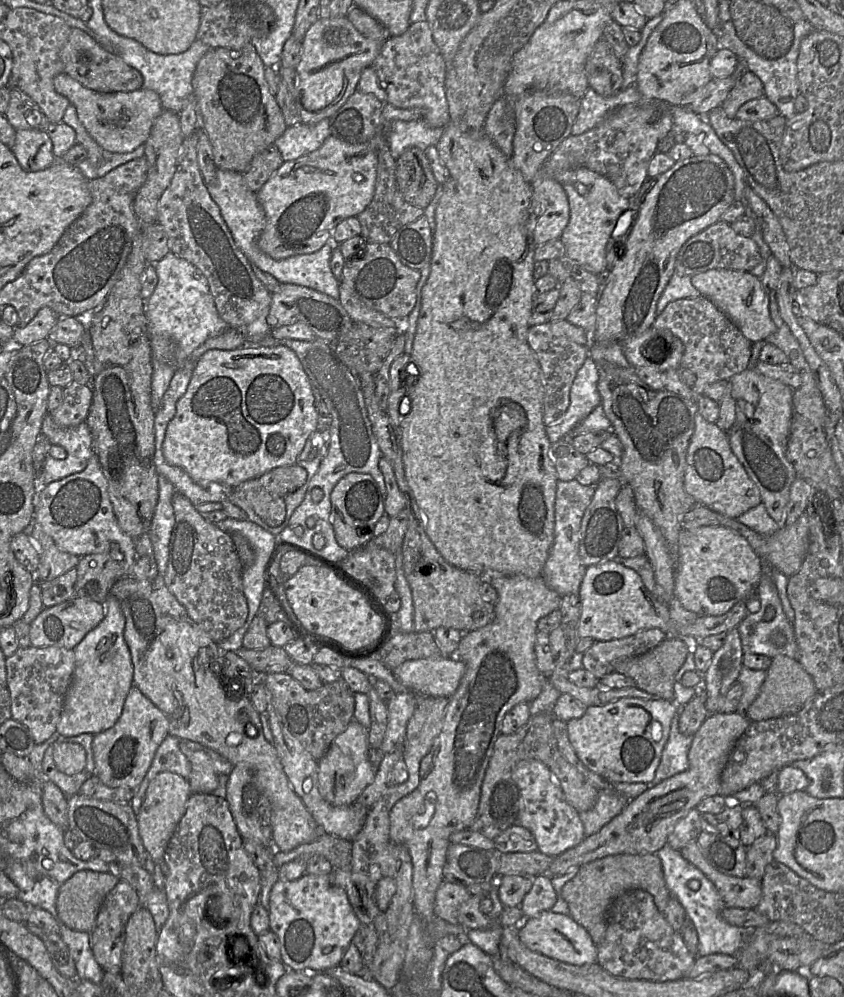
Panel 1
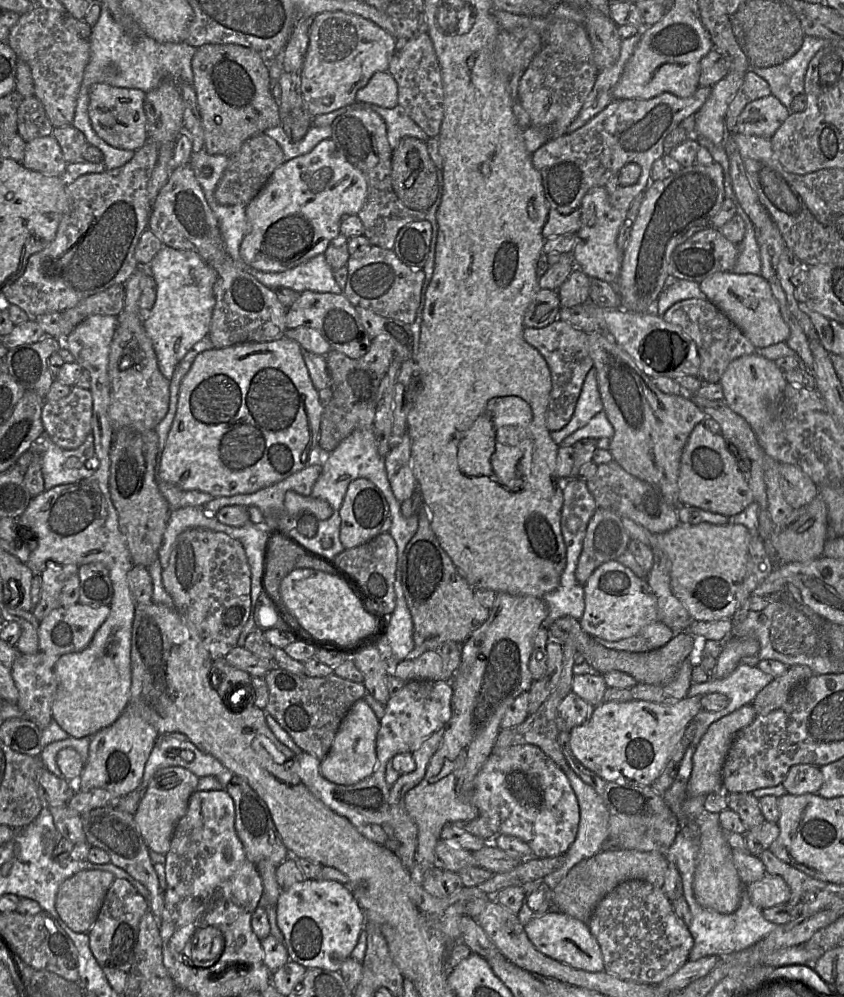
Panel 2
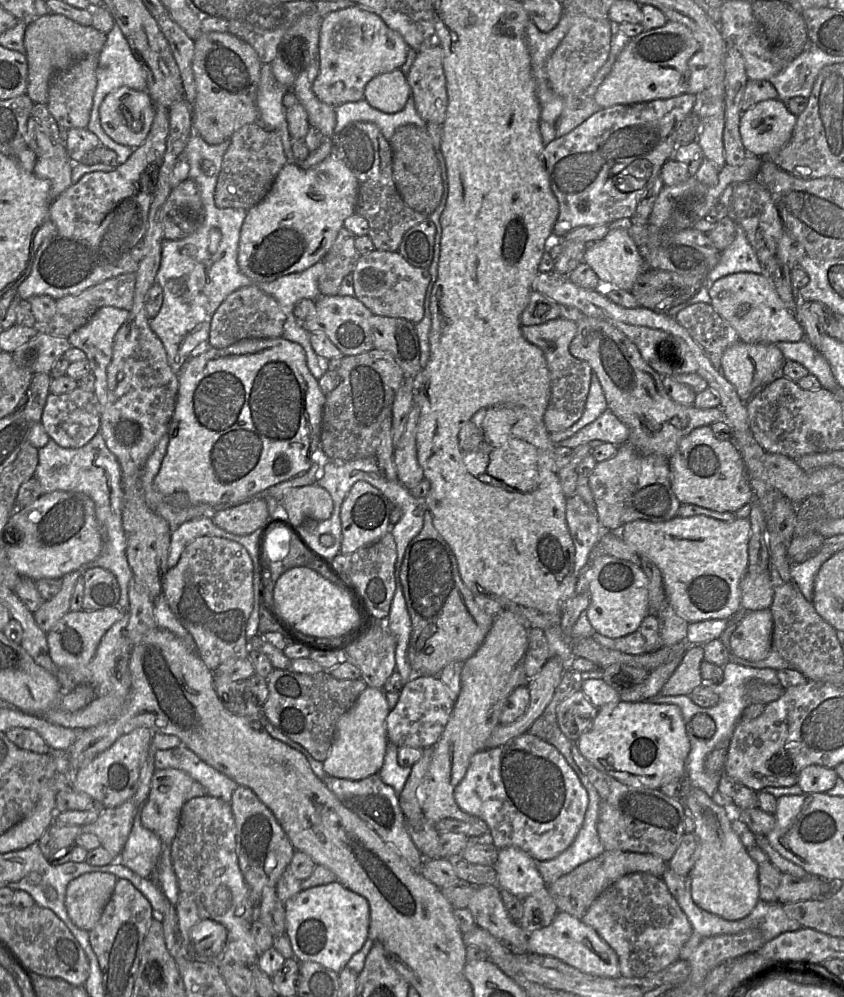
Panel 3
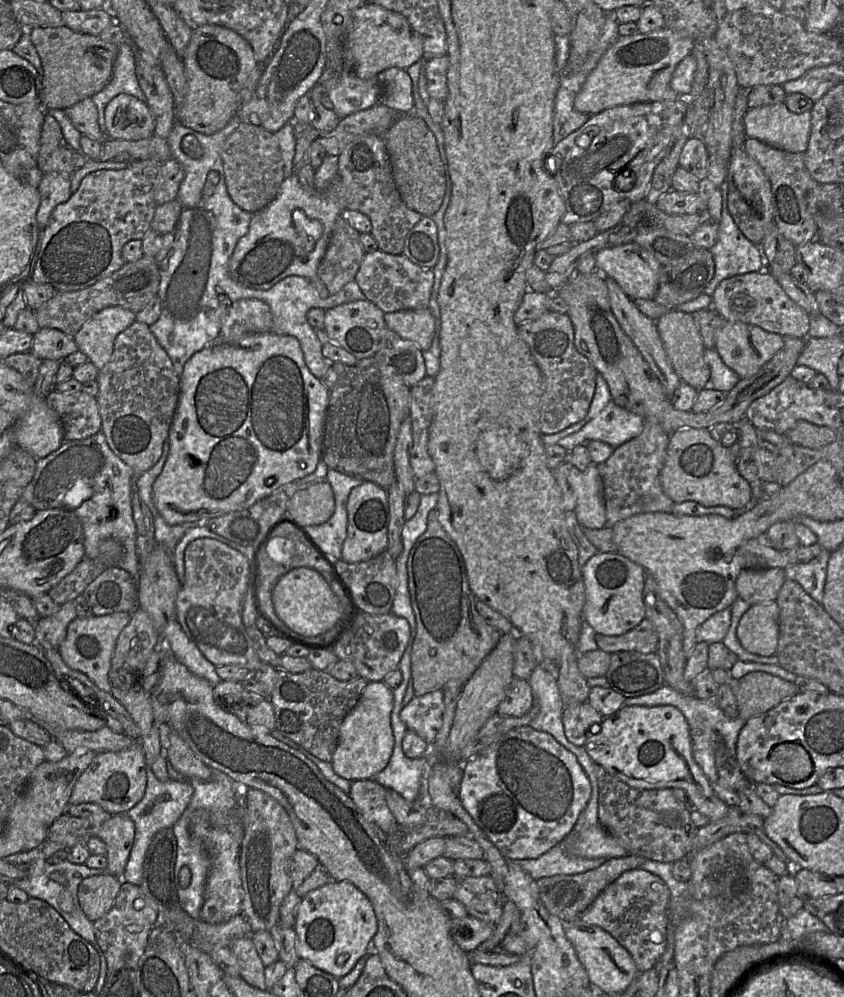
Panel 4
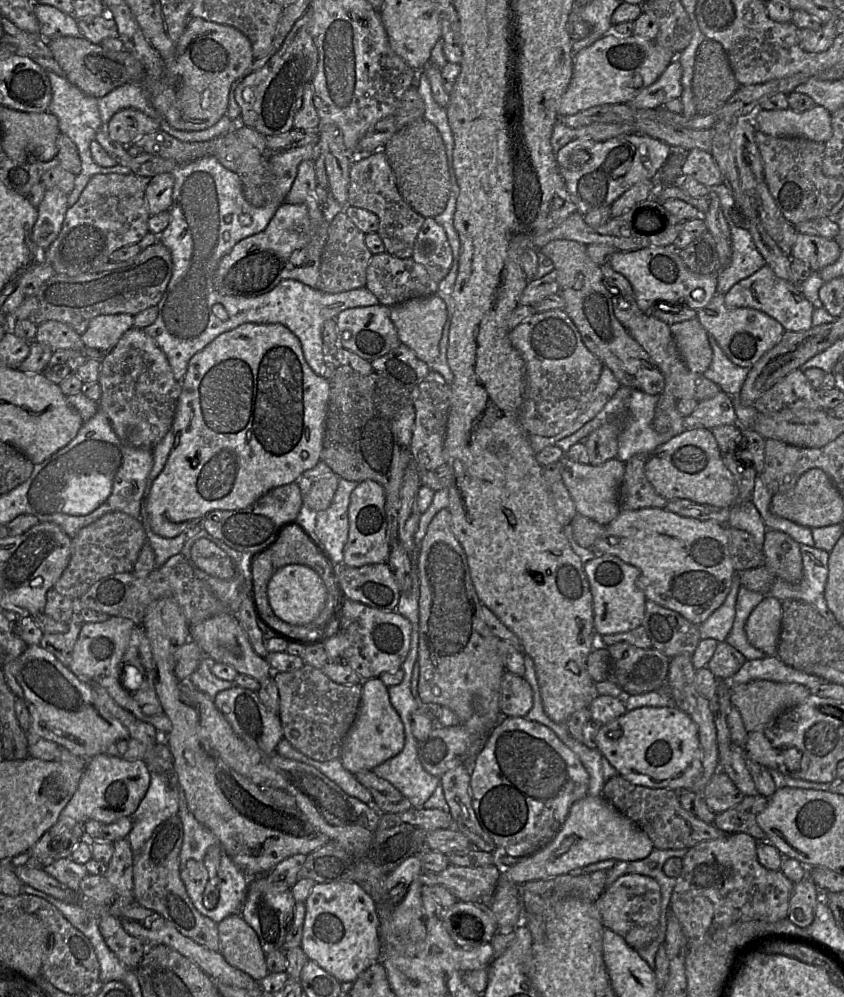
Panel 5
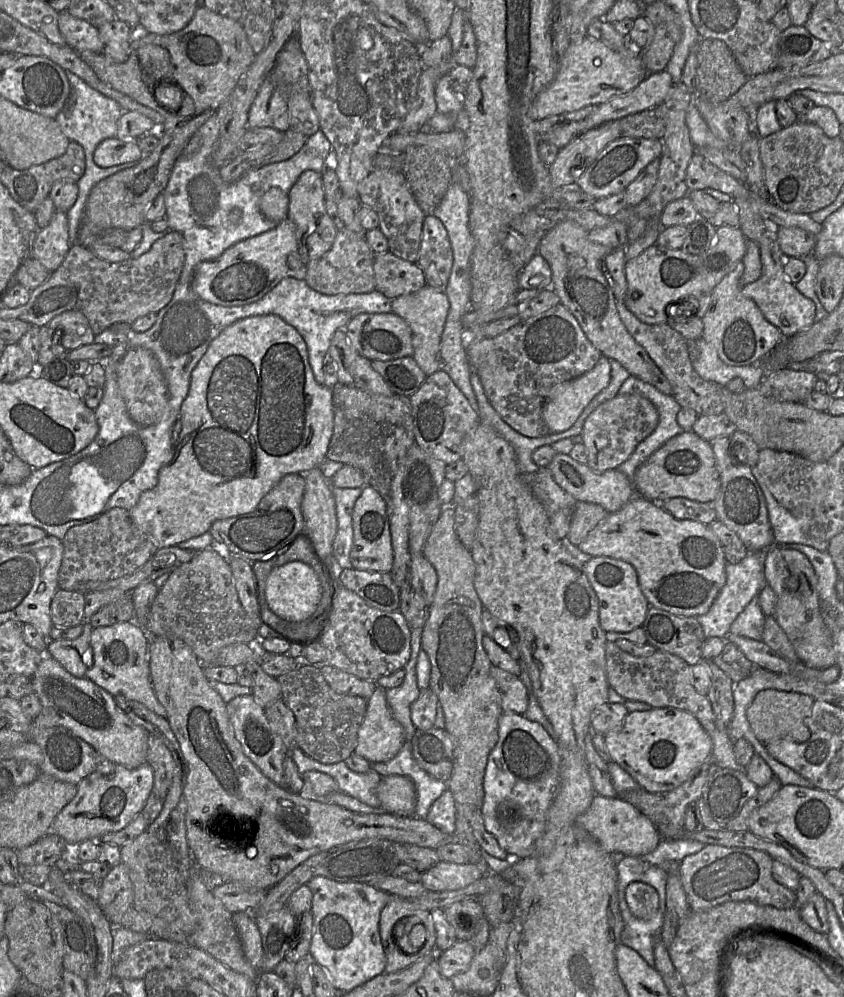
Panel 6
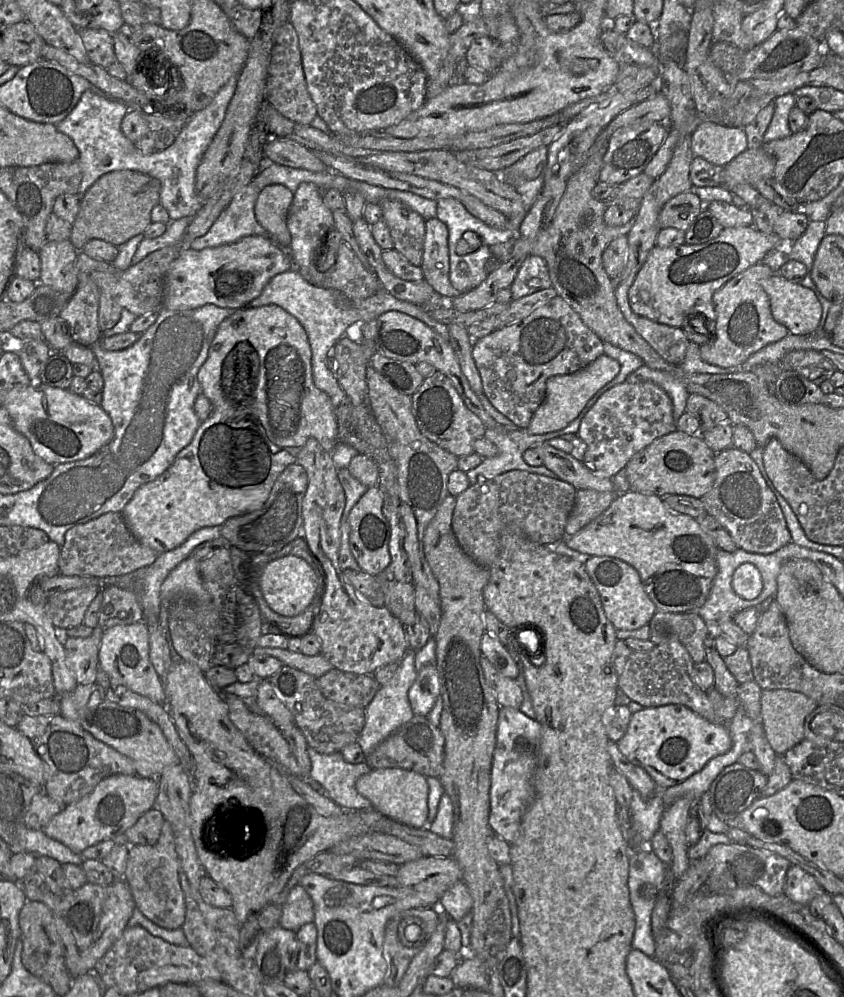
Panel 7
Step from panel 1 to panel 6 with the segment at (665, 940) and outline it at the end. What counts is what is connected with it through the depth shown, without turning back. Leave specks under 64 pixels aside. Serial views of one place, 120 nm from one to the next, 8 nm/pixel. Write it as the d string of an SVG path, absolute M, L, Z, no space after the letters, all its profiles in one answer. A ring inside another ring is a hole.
M632 882L625 890L630 912L636 918L648 920L658 909L659 896L656 889L646 882Z

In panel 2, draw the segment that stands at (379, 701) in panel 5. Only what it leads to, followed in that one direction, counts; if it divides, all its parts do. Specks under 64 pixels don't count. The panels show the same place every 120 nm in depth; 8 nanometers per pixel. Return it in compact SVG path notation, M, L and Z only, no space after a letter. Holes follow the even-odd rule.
M361 698L356 701L342 720L327 755L320 763L324 778L339 785L353 785L373 774L377 765L376 740L380 720Z

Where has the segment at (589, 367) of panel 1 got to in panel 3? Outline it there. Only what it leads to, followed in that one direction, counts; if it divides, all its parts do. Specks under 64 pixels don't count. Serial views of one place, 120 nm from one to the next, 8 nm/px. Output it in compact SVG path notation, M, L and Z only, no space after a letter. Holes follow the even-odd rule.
M592 372L589 392L581 418L570 428L563 432L550 433L553 444L561 442L577 433L586 425L595 421L607 409L607 402L598 377Z

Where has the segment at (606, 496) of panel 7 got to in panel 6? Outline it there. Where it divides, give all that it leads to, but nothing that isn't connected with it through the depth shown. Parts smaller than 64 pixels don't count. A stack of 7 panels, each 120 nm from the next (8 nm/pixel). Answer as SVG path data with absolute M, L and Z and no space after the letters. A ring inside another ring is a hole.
M577 502L573 511L567 539L578 546L606 516L606 510L600 505Z

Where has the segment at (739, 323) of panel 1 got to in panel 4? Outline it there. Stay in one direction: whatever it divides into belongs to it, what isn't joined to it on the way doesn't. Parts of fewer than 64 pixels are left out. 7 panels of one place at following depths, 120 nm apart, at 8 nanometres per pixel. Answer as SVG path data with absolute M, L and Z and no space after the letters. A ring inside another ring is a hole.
M767 269L722 280L711 296L711 309L730 322L755 325L782 337L808 338L810 316L785 293Z

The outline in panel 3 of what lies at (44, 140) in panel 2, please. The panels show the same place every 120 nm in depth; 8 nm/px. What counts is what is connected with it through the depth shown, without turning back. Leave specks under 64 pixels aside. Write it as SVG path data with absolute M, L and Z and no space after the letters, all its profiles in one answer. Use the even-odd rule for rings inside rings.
M69 157L37 158L33 173L50 182L51 199L56 199L71 186L72 162Z

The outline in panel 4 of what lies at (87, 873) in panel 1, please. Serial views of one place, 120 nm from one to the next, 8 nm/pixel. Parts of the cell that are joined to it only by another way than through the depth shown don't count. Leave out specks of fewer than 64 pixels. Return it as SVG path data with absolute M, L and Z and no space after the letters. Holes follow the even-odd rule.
M107 872L87 877L81 881L77 898L88 920L95 922L109 912L122 881L120 877Z

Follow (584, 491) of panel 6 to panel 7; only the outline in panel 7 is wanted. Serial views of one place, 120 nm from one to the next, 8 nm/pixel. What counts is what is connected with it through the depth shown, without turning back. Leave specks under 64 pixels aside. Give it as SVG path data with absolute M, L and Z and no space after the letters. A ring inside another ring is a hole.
M547 443L535 447L543 460L543 465L556 475L556 479L564 481L576 490L591 489L598 492L615 492L610 478L603 478L590 472L583 462L570 454L557 450Z

